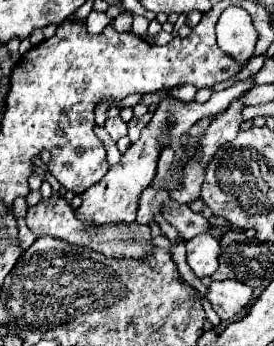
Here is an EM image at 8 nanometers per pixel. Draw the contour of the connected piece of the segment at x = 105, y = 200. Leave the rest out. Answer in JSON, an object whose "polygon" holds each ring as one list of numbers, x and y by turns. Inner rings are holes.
{"polygon":[[246,79,246,81,240,81,224,91,218,91,218,93,212,93,212,97,198,105,198,103,182,103,178,99,172,99,172,97,166,97,164,101,160,101,154,117,152,117,152,123,142,131,140,139,136,143,132,143,128,147,128,151,122,155,120,163,112,165,108,169,108,173,96,183,92,185,90,189,86,189,80,197,82,197,82,205,76,209,76,217,80,217,80,221,84,223,96,223,96,225,110,225,110,223,132,223,136,219,136,211,138,211,138,201,140,201,140,195,142,191,150,185,150,181,154,179,156,175,156,161,158,161,158,155,160,155,160,147,158,147,158,139,162,137,162,133,168,129,170,131,170,139,178,139,180,135,188,133,188,129,204,119,204,117,214,117,218,115,220,111,228,109,228,105,240,97,242,93,250,91,254,87,254,81,252,79],[170,117,174,117,174,125,170,127,168,121]]}

